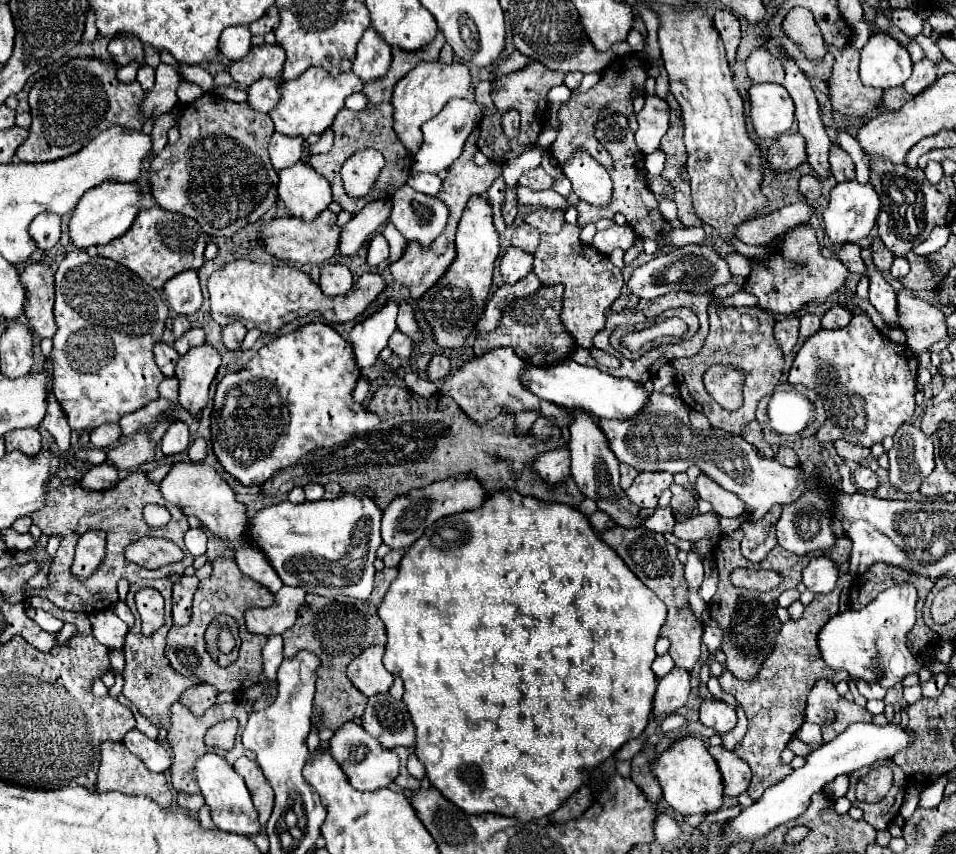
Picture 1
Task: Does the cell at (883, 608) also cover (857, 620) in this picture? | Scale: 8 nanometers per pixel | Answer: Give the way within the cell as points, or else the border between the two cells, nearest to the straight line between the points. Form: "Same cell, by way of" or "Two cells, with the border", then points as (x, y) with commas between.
Same cell, by way of (873, 624)

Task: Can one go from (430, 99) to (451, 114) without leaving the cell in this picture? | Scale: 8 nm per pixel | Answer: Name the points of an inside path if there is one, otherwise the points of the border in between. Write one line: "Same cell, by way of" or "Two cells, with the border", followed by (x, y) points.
Two cells, with the border (413, 154), (420, 150), (423, 143), (422, 125), (436, 117), (449, 100), (455, 98), (474, 100)

